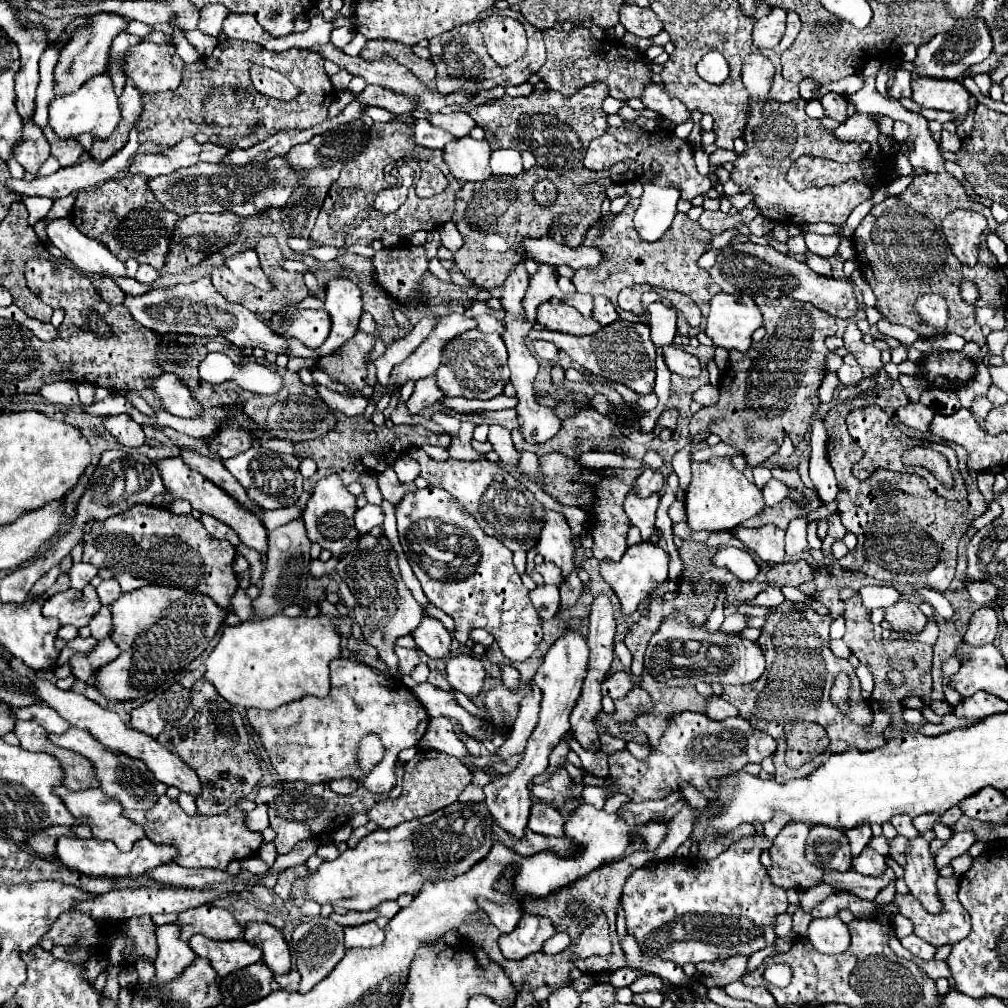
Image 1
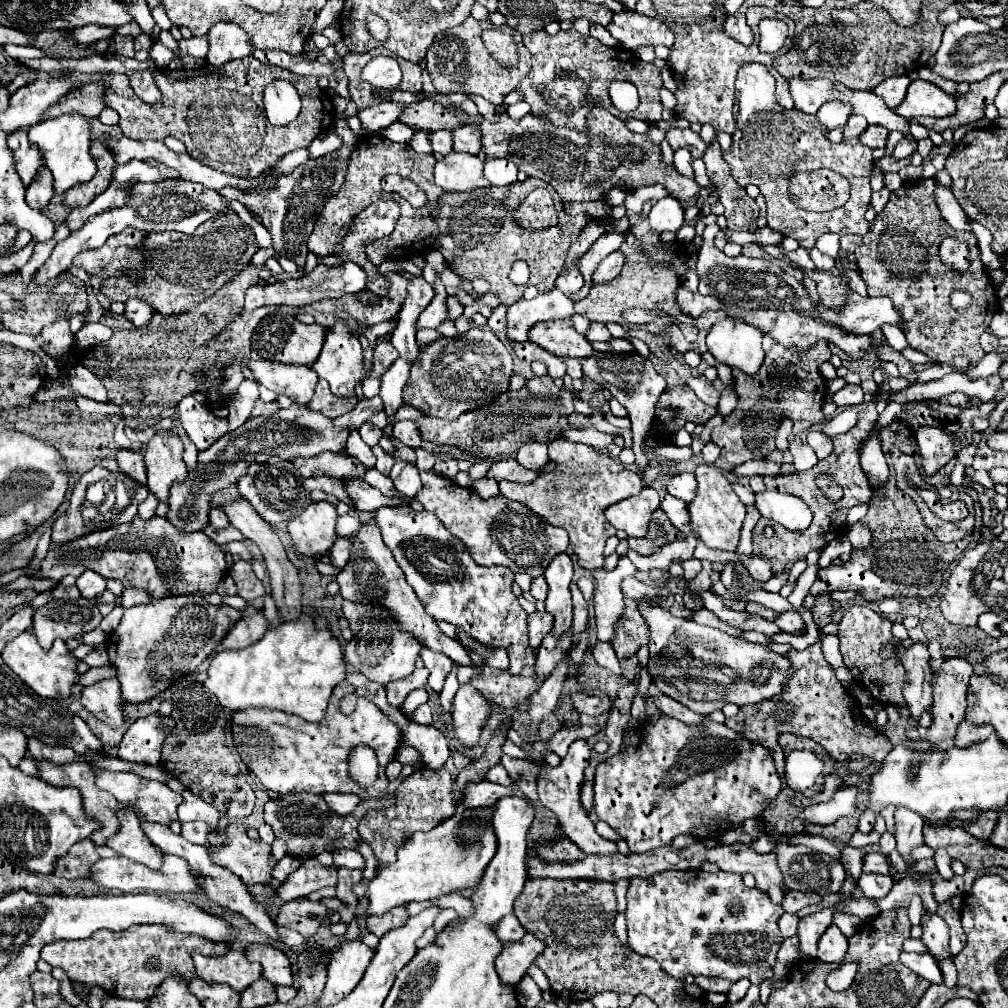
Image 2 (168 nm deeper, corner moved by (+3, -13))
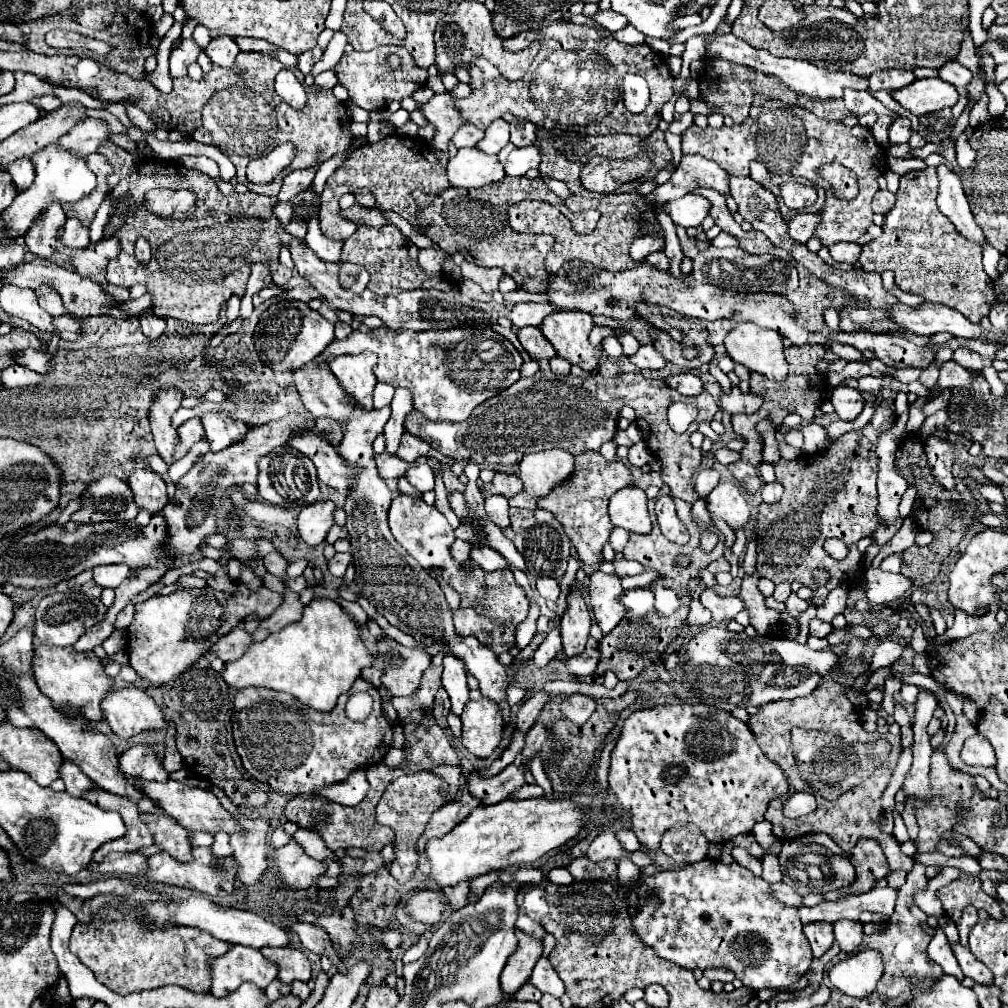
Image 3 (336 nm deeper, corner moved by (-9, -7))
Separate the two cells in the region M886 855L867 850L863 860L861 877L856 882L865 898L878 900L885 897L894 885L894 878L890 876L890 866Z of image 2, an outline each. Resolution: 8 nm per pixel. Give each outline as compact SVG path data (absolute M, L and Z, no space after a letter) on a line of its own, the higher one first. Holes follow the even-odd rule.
M867 850L863 860L862 873L866 874L890 874L890 866L886 861L886 855Z
M861 873L861 877L856 882L856 887L859 887L865 898L878 900L885 897L894 885L894 878L890 874L866 874Z

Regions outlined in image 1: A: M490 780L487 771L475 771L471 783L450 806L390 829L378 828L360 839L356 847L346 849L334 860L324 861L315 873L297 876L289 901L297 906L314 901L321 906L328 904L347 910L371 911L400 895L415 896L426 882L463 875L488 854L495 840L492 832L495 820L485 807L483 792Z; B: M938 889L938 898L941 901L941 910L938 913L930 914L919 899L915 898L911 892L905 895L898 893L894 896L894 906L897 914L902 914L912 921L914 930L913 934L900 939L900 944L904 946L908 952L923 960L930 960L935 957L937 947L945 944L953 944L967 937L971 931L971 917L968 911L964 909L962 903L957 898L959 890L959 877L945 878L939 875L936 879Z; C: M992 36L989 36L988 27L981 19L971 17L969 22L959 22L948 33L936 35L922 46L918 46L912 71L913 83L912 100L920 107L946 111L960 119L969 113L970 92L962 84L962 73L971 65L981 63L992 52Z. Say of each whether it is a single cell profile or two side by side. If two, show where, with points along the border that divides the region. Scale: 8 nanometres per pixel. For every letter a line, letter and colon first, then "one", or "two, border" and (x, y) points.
A: two, border (457, 801), (471, 802), (484, 802)
B: two, border (913, 934), (915, 933), (936, 947)
C: two, border (913, 78), (928, 77), (943, 81), (959, 79)

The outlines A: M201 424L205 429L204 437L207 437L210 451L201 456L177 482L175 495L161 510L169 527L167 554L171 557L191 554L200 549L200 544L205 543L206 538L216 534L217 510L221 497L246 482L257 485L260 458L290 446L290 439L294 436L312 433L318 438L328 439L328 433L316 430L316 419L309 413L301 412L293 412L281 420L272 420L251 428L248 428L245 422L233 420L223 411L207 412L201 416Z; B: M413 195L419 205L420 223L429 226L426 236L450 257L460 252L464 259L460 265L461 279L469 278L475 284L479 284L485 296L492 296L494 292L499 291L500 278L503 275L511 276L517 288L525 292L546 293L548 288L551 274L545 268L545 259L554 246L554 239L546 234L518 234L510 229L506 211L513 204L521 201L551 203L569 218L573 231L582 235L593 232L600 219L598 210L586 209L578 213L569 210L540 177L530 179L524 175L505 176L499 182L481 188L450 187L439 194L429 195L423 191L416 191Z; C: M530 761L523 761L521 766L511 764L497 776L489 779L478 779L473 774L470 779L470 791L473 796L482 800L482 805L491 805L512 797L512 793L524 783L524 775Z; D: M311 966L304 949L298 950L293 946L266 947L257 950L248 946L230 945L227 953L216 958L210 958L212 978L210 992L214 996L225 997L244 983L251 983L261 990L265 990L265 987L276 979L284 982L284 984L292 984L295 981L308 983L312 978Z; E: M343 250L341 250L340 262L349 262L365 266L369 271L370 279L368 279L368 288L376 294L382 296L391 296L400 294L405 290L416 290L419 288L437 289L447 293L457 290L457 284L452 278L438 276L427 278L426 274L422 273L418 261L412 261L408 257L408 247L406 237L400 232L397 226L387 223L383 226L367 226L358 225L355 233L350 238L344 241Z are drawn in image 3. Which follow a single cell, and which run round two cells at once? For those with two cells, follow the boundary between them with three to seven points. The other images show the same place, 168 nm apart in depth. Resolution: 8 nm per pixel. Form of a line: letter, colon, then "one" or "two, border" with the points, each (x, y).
A: two, border (248, 428), (238, 441), (234, 441), (220, 450), (210, 451)
B: two, border (464, 261), (474, 262), (487, 268), (491, 266), (498, 267), (504, 274)
C: one
D: two, border (260, 950), (277, 966), (278, 978)
E: one

